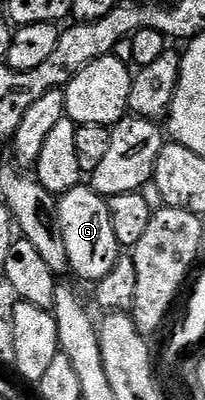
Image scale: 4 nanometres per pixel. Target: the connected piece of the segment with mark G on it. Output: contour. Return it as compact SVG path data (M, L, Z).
M83 183L58 197L58 214L60 231L64 231L64 247L68 247L70 273L90 283L104 279L104 275L116 267L120 256L116 231L112 231L109 200L101 197L89 184Z

